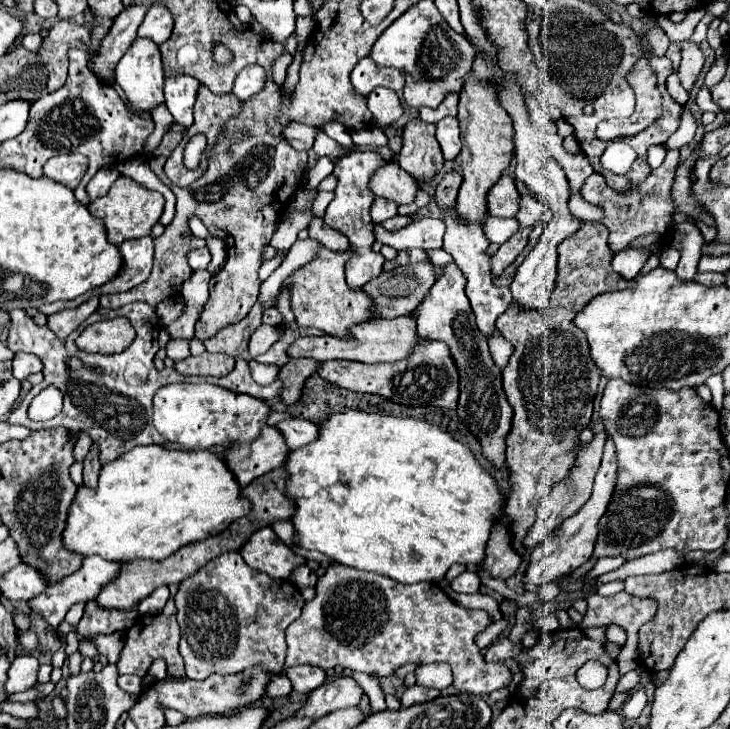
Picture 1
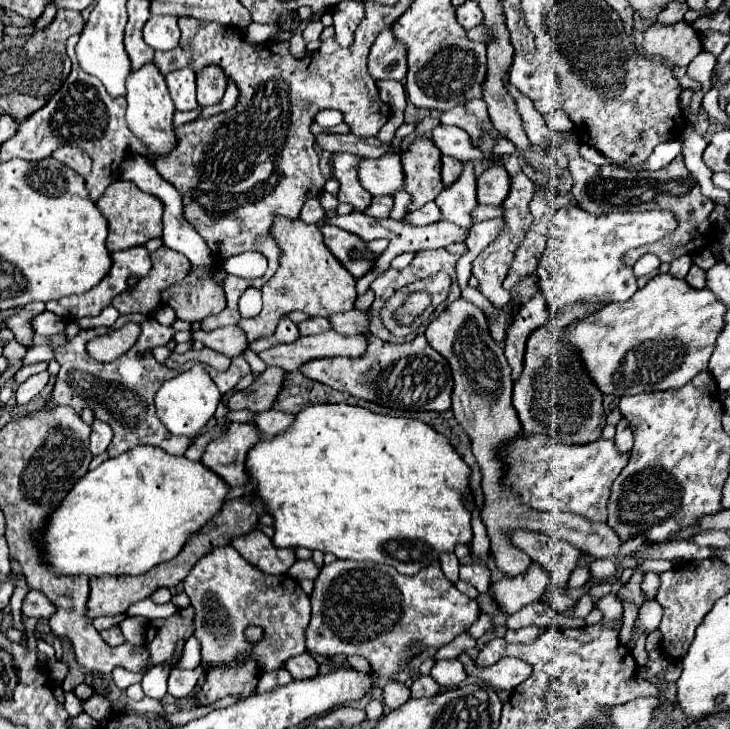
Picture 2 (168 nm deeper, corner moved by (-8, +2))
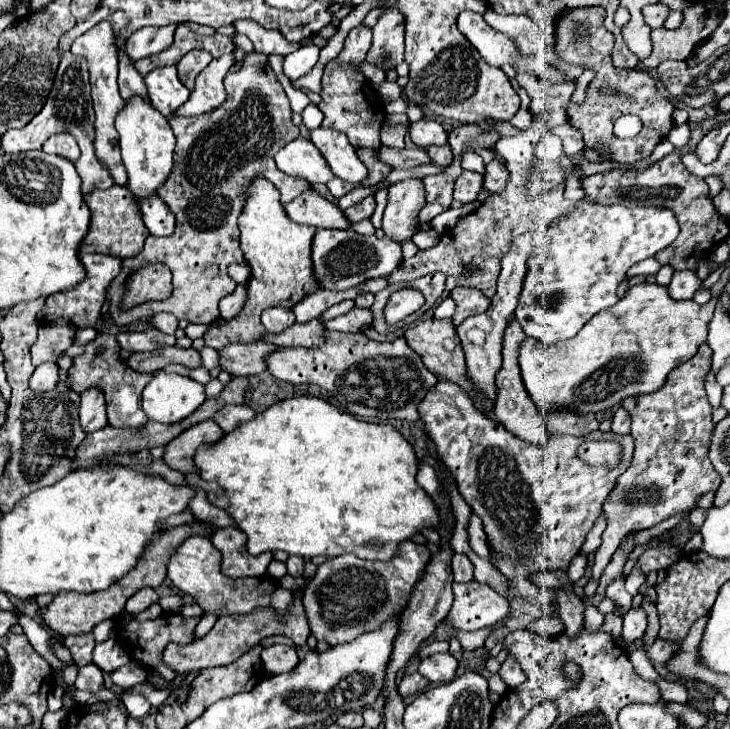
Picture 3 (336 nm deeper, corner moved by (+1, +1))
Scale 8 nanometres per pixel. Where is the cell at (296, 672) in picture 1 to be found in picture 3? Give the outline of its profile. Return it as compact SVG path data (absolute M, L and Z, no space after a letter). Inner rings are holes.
M272 645L262 649L262 663L264 669L272 675L280 675L280 673L290 673L298 663L298 653L294 647L290 645Z

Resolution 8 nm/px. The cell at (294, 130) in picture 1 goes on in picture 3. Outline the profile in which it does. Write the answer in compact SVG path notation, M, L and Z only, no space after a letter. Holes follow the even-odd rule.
M380 145L378 147L378 159L386 165L390 165L392 169L412 169L424 163L430 163L430 157L424 149L412 147L412 149L394 149L394 147L386 147Z

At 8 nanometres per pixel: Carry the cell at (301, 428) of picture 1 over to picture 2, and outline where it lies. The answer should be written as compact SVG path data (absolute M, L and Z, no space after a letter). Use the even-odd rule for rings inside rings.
M267 410L267 412L261 412L261 414L255 414L253 418L253 424L259 428L259 432L263 434L263 438L273 438L275 434L279 432L285 432L287 426L291 426L293 418L291 414L285 414L285 412L277 412L277 410Z

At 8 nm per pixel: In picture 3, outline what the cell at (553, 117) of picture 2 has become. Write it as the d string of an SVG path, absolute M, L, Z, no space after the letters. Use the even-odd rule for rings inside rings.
M520 109L520 111L516 113L516 117L510 119L510 123L512 123L514 127L518 127L518 129L528 129L528 127L534 123L534 113L532 113L530 109Z

